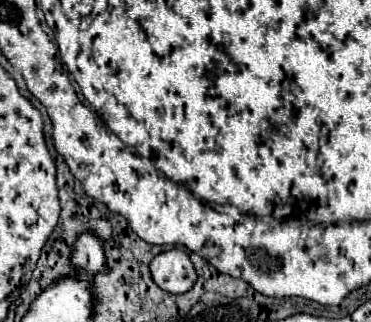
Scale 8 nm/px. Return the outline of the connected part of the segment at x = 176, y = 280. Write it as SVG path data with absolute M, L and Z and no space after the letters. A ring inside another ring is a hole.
M172 248L168 252L158 254L150 268L154 282L170 294L184 294L192 290L198 278L194 264L190 262L188 254L180 248Z

